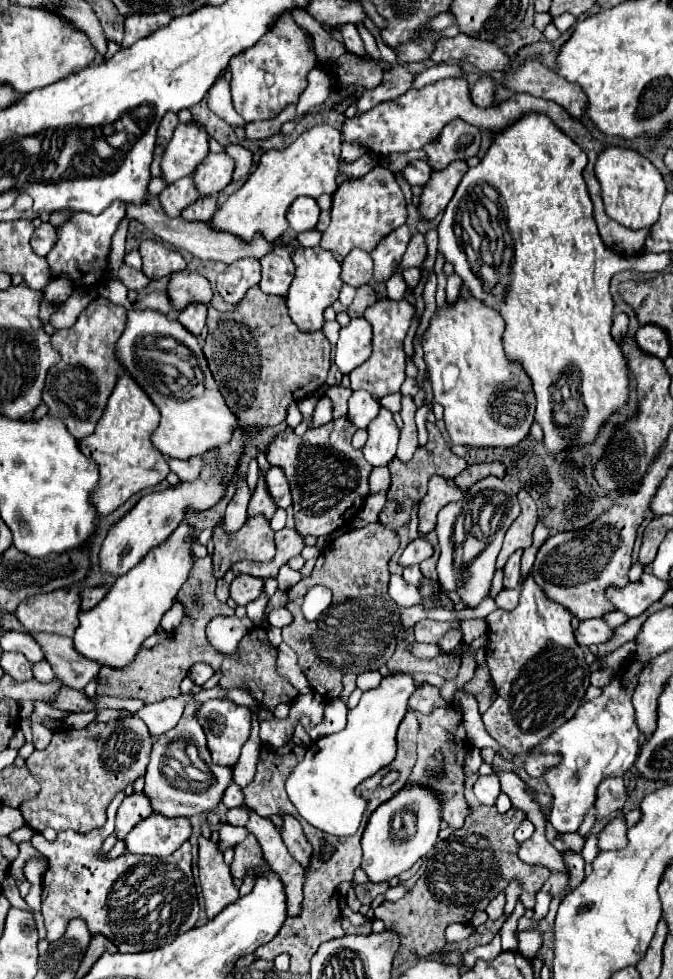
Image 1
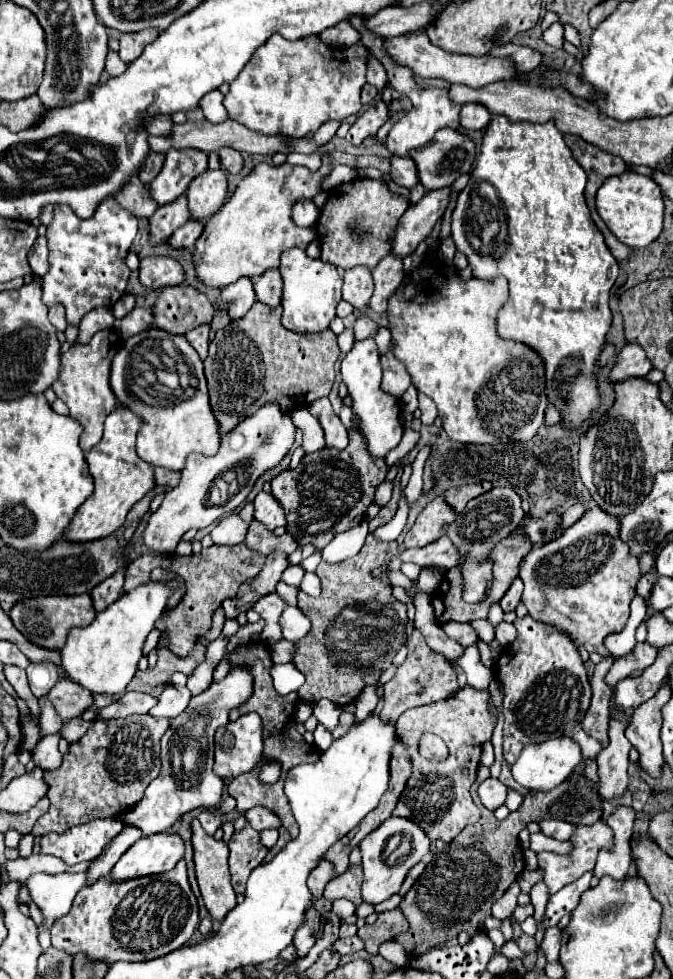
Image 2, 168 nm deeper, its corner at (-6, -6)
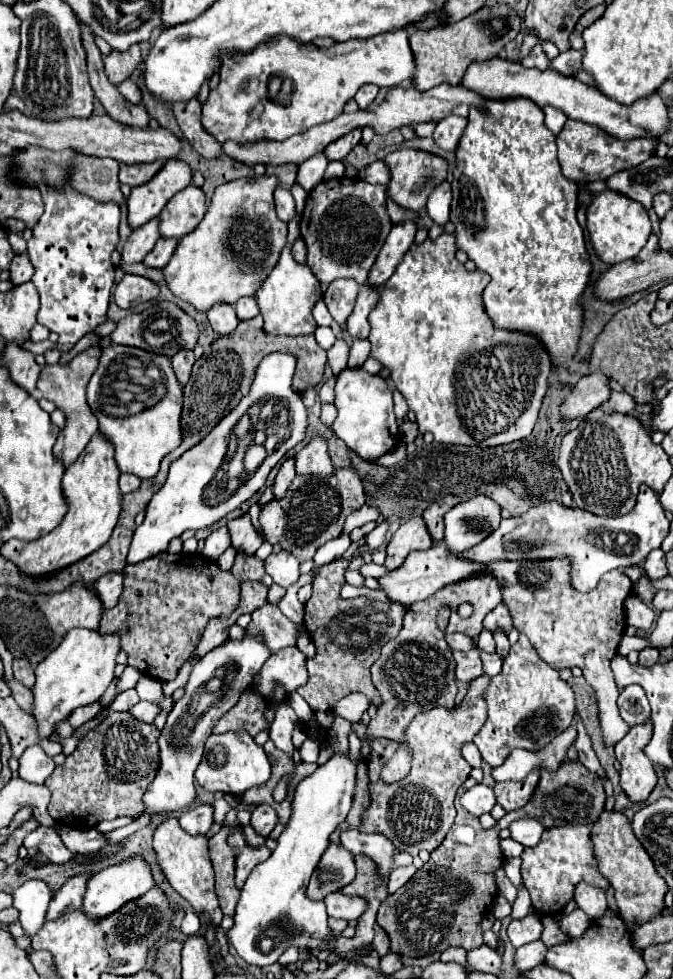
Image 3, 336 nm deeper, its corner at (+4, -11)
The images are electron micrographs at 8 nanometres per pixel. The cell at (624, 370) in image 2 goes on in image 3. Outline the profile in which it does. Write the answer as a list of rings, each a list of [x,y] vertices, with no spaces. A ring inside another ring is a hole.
[[[591,373],[587,377],[581,377],[581,381],[573,387],[573,393],[567,395],[561,415],[563,419],[573,417],[585,417],[595,407],[603,405],[611,397],[611,377],[603,373]]]

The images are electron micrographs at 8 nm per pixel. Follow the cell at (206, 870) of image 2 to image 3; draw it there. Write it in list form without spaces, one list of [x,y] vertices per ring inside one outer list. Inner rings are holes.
[[[171,817],[155,829],[153,847],[155,847],[155,853],[159,857],[159,865],[165,873],[165,877],[169,879],[171,887],[179,895],[183,895],[197,913],[207,913],[211,917],[211,921],[215,925],[219,925],[223,913],[221,913],[217,893],[215,893],[215,875],[213,875],[213,865],[209,859],[207,837],[187,835],[187,831],[181,829],[179,821],[175,817]]]

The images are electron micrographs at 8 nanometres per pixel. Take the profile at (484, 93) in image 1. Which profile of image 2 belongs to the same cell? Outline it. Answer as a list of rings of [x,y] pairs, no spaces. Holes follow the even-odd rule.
[[[465,104],[461,108],[461,128],[463,130],[483,130],[491,120],[491,114],[481,104]]]

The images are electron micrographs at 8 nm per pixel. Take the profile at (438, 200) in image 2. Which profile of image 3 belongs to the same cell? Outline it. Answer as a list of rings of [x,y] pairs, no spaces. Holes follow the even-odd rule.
[[[403,221],[393,225],[391,233],[385,239],[385,245],[381,247],[375,265],[371,267],[369,273],[369,283],[375,287],[385,285],[385,281],[393,275],[395,267],[403,261],[403,255],[409,251],[413,245],[417,233],[417,223],[415,221]]]

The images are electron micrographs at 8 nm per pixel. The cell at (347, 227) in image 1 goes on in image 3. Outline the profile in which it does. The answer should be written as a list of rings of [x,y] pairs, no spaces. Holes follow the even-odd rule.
[[[357,177],[323,181],[309,193],[299,223],[301,237],[307,245],[307,265],[321,283],[351,277],[363,285],[391,225],[383,185],[371,185]]]

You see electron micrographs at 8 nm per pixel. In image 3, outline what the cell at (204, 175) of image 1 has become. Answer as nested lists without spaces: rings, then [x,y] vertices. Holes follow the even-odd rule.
[[[189,185],[177,195],[171,197],[171,201],[161,211],[161,237],[183,237],[191,233],[191,229],[203,219],[207,205],[205,205],[205,193],[201,187]]]

